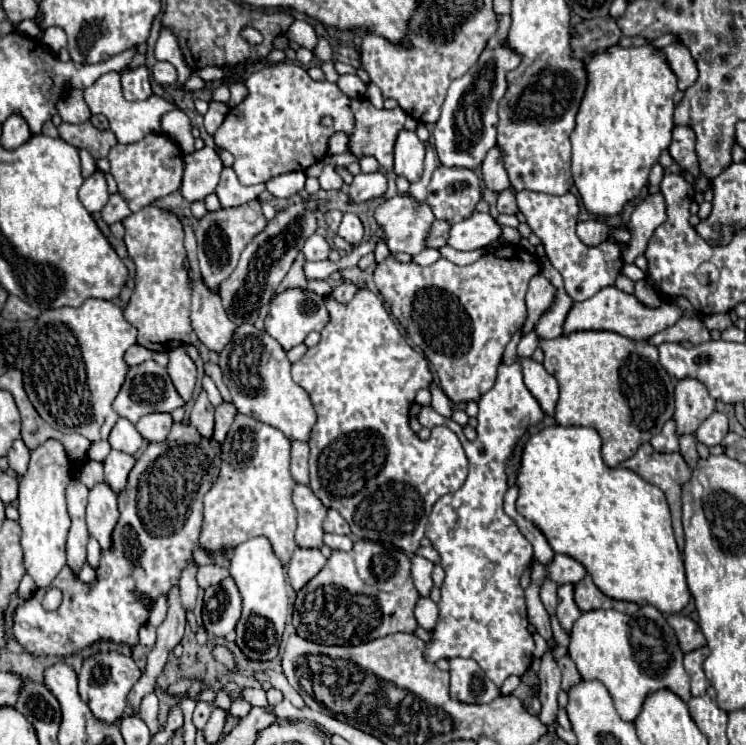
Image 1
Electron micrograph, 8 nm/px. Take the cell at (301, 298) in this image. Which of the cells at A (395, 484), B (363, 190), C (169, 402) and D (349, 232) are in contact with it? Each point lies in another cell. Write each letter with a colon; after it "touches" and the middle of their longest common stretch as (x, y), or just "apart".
A: touches (328, 313)
B: apart
C: apart
D: apart

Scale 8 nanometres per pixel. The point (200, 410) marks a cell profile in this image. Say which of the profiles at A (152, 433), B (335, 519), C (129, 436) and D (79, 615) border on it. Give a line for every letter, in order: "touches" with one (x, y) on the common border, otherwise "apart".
A: apart
B: apart
C: apart
D: touches (198, 431)

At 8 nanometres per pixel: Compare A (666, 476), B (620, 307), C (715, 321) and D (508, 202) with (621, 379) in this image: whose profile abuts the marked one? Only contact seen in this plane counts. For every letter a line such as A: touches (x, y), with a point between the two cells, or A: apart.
A: touches (635, 452)
B: touches (609, 331)
C: apart
D: apart

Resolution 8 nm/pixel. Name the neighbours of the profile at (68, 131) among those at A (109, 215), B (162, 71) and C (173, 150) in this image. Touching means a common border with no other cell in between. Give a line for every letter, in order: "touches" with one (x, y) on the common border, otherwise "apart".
A: apart
B: apart
C: touches (110, 149)

